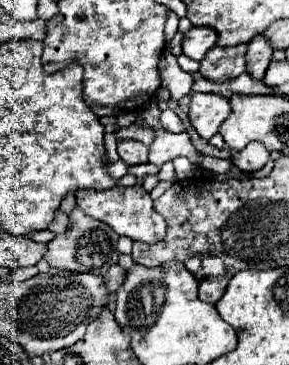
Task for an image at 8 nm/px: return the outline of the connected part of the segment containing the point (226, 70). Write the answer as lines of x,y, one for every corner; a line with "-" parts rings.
247,44
239,46
213,46
201,60
201,76
209,80
237,78
245,72
245,52

